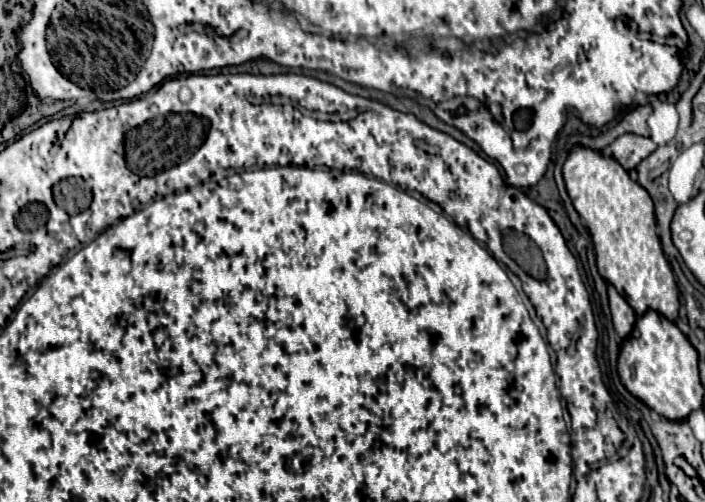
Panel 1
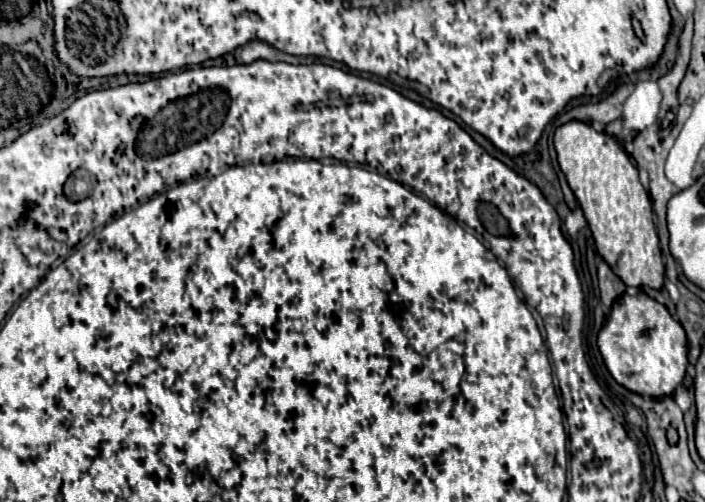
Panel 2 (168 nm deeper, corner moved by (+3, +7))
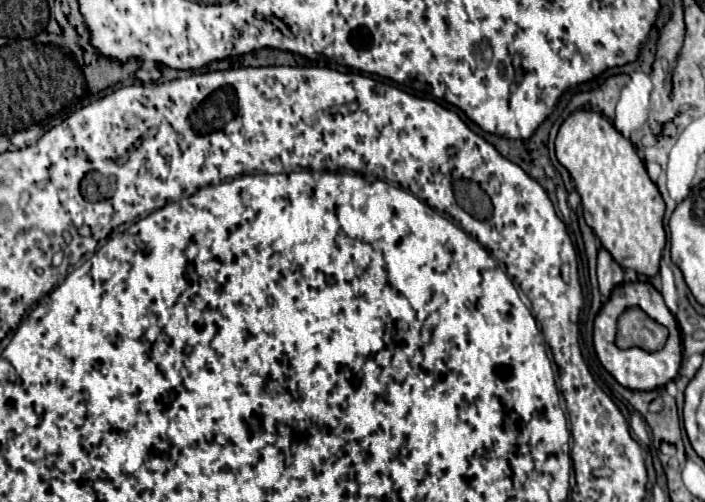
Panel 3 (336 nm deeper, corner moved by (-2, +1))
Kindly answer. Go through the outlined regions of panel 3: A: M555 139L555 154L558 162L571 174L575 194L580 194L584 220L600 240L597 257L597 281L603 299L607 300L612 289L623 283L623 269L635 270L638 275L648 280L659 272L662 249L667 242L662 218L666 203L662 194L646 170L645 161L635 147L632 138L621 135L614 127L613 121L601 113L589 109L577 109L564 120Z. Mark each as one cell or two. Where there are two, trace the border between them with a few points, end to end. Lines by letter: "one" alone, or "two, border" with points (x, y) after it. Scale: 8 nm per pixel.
A: two, border (600, 246), (612, 256), (622, 269)

